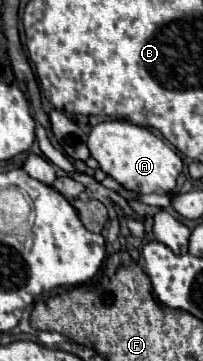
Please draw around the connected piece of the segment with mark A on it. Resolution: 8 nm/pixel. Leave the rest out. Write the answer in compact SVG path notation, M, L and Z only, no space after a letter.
M104 120L92 126L88 134L88 148L108 176L118 180L124 188L136 190L140 194L170 194L176 188L176 180L182 172L180 156L162 138L148 128L128 122Z

